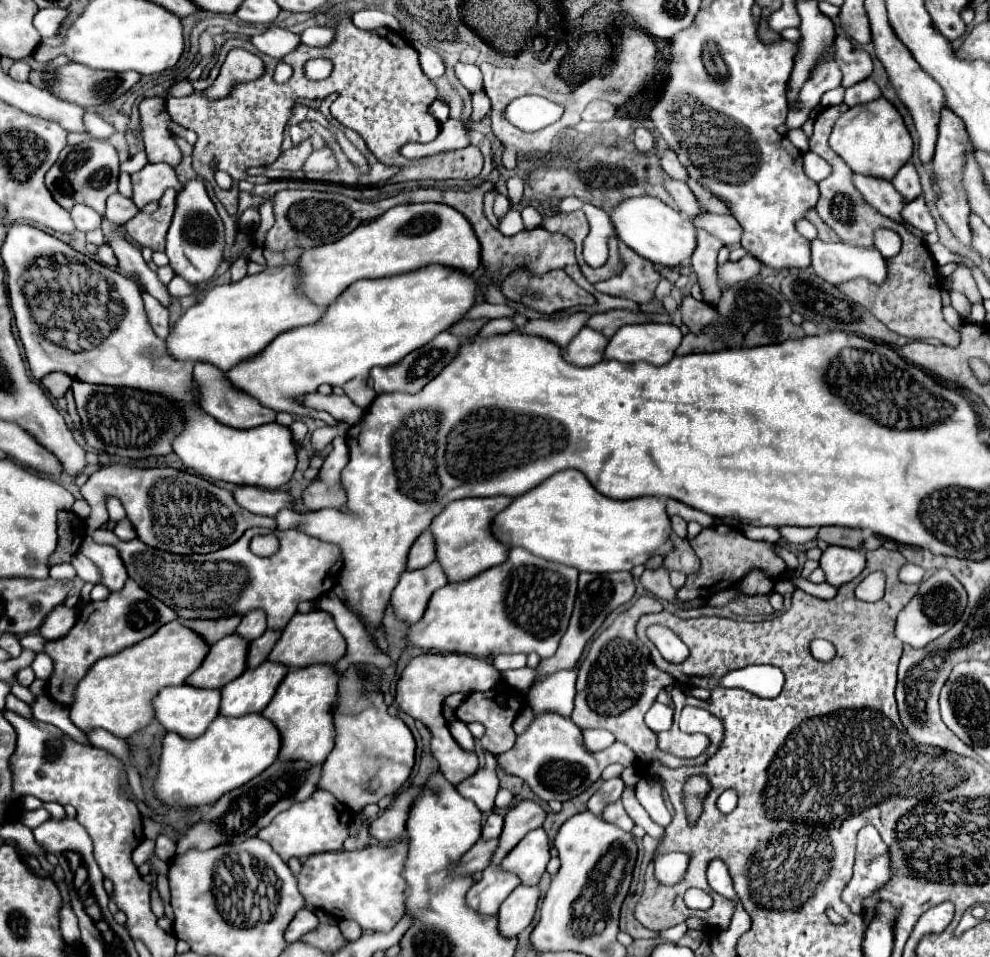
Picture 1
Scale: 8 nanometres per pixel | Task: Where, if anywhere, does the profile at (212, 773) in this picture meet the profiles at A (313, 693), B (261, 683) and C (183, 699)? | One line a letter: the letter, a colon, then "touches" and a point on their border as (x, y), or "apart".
A: touches (278, 731)
B: touches (240, 715)
C: touches (194, 737)

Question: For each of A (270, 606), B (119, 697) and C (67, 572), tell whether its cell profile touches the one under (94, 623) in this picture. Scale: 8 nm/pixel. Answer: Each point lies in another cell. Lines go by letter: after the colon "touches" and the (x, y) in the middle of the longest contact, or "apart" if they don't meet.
A: touches (154, 596)
B: touches (117, 653)
C: apart

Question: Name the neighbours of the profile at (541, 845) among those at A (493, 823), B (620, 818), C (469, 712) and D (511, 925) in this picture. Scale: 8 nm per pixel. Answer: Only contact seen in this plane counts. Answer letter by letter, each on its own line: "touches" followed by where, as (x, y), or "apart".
A: apart
B: apart
C: apart
D: touches (528, 884)

